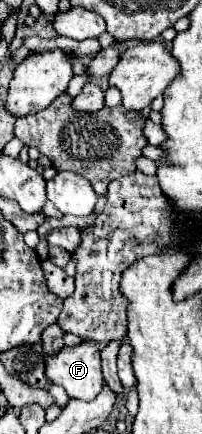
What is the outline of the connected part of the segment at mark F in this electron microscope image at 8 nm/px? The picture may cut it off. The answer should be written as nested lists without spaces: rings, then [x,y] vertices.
[[[82,342],[74,348],[62,348],[58,354],[46,358],[46,376],[54,384],[64,386],[70,398],[94,400],[104,388],[98,346]]]

